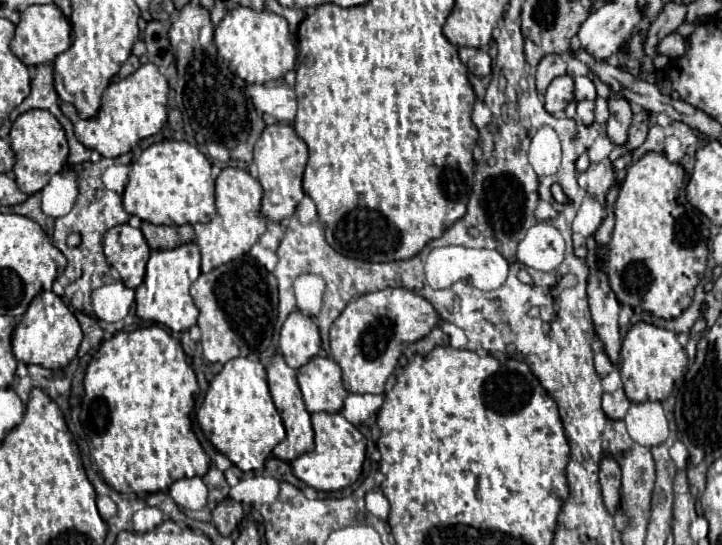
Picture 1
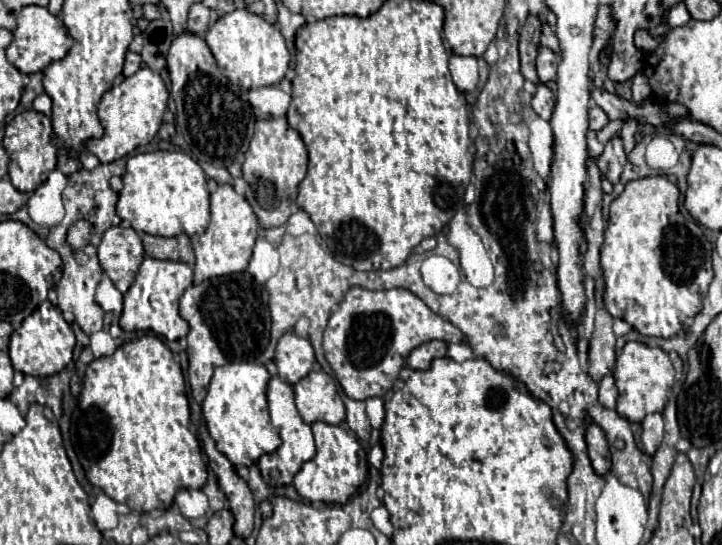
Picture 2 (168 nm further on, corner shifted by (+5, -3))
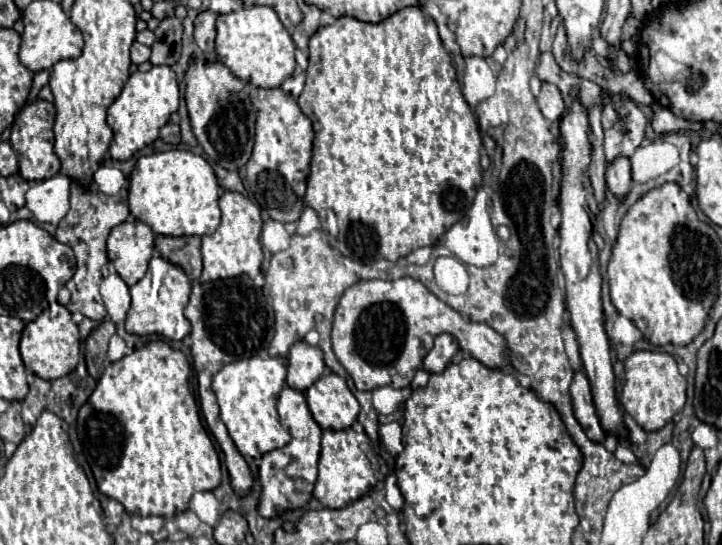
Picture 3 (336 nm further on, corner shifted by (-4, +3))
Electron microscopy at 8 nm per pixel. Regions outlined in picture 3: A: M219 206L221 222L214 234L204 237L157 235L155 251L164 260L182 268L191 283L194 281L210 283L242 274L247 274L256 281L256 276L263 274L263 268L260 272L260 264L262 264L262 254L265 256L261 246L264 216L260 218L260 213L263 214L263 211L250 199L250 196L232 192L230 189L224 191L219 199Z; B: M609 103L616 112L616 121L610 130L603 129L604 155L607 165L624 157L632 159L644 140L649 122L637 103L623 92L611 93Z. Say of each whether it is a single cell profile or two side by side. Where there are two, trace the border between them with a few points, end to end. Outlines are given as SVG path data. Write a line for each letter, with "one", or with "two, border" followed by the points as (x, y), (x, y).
A: two, border (201, 237), (200, 255), (202, 269), (199, 280)
B: one

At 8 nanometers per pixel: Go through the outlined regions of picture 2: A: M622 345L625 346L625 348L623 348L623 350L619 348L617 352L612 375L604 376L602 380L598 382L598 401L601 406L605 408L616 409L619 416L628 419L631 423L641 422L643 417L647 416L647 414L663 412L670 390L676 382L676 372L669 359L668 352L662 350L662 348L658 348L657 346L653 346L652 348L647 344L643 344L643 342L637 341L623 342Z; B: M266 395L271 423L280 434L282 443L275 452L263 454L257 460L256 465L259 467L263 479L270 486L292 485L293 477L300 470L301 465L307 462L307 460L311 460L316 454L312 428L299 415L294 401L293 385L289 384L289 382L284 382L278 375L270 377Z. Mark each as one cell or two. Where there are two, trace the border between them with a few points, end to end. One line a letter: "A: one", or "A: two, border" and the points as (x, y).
A: two, border (612, 374), (617, 390), (616, 408)
B: one

